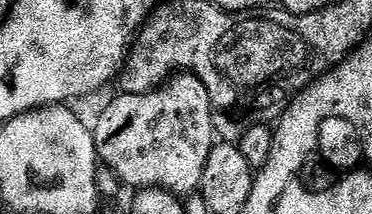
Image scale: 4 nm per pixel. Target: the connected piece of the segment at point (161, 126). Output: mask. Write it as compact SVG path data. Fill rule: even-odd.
M179 73L157 91L144 95L120 94L93 123L95 152L102 166L116 175L124 188L146 189L161 187L180 197L198 192L199 182L205 173L205 161L217 142L215 116L211 109L211 98L196 75Z

